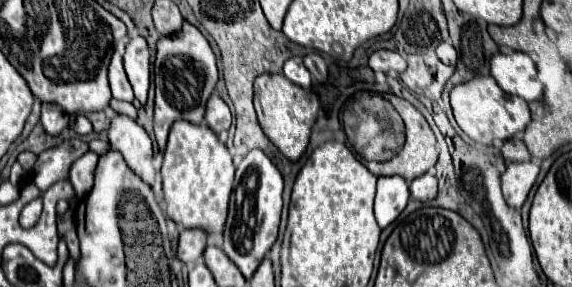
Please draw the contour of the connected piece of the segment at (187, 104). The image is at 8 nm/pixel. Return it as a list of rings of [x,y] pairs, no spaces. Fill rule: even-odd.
[[[185,22],[185,28],[177,36],[159,38],[153,66],[155,66],[153,70],[155,72],[155,140],[159,152],[163,152],[173,122],[187,120],[191,124],[201,124],[207,98],[213,94],[219,72],[209,42],[189,22]]]

